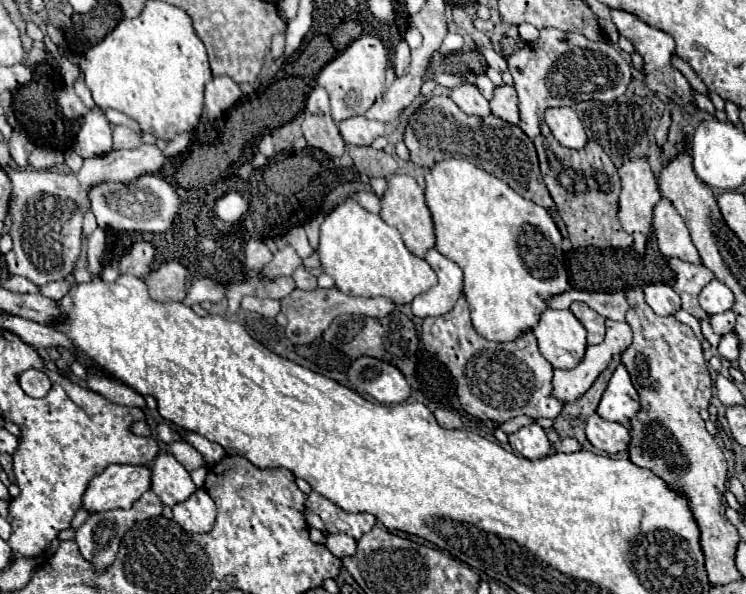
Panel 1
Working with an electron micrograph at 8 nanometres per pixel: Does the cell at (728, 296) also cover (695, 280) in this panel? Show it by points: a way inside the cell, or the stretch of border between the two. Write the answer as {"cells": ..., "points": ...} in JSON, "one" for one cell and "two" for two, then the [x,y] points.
{"cells":"two","points":[[711,316],[700,305],[699,296],[702,292],[702,289],[715,278]]}

